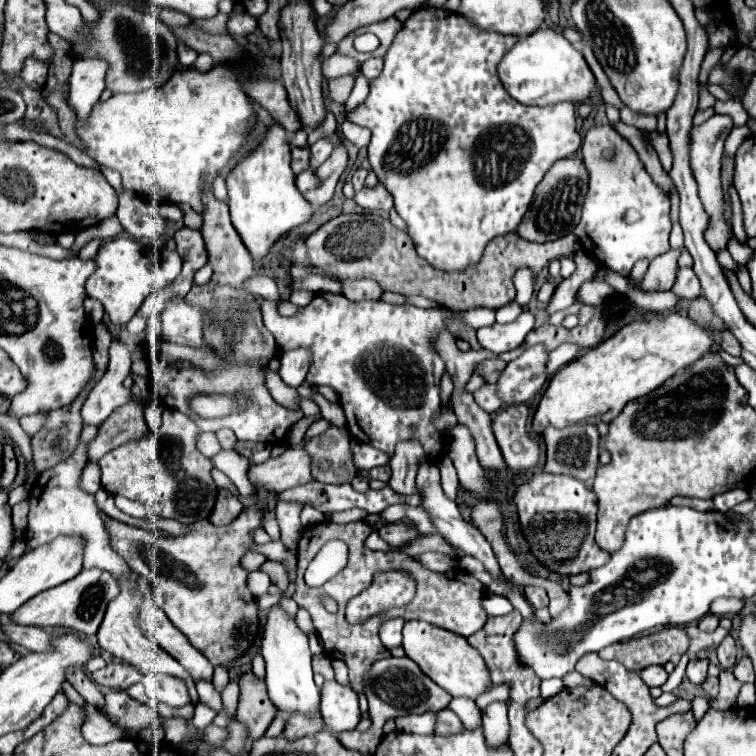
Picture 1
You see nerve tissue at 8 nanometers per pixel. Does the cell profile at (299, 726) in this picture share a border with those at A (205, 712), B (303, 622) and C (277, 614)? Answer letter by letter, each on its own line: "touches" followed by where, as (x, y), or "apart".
A: apart
B: apart
C: touches (303, 715)

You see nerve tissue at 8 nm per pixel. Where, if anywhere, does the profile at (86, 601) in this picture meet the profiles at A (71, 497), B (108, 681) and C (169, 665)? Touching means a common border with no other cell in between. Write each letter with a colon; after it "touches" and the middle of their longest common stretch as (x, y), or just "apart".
A: touches (102, 569)
B: apart
C: touches (108, 605)

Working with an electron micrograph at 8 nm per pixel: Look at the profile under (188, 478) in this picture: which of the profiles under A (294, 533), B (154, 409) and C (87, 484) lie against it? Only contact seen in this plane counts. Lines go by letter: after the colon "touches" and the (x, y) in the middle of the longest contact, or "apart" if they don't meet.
A: apart
B: touches (160, 425)
C: touches (100, 474)

